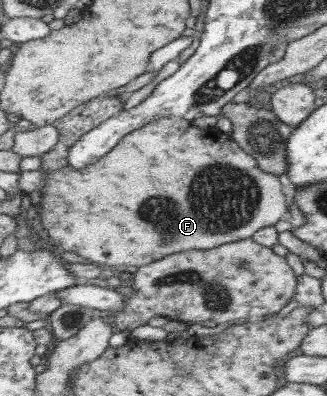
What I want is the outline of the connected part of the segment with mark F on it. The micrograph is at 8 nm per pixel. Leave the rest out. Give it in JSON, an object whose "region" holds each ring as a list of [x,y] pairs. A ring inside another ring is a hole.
{"region":[[[172,117],[161,118],[150,122],[146,126],[130,132],[97,163],[81,169],[62,167],[55,171],[46,173],[44,169],[21,173],[20,186],[26,192],[41,192],[41,223],[52,241],[63,248],[64,251],[75,253],[90,263],[106,265],[109,267],[134,266],[137,268],[146,267],[156,261],[162,261],[165,256],[182,253],[185,251],[211,250],[220,246],[239,242],[240,240],[252,239],[259,231],[269,226],[275,226],[288,214],[288,196],[282,192],[284,187],[280,178],[274,173],[269,173],[261,167],[257,158],[250,157],[244,152],[238,142],[234,142],[227,133],[212,138],[209,134],[199,131],[192,121],[176,119]]]}

